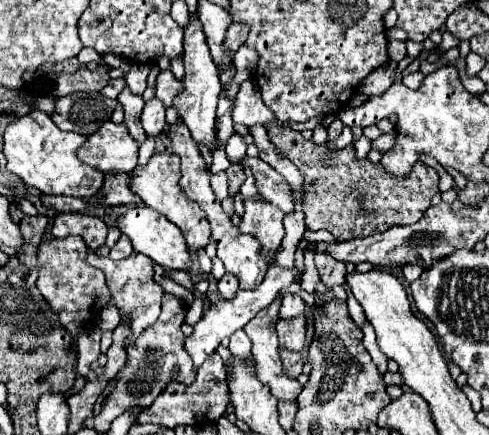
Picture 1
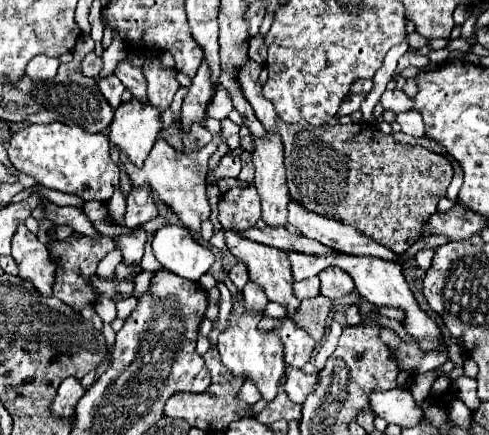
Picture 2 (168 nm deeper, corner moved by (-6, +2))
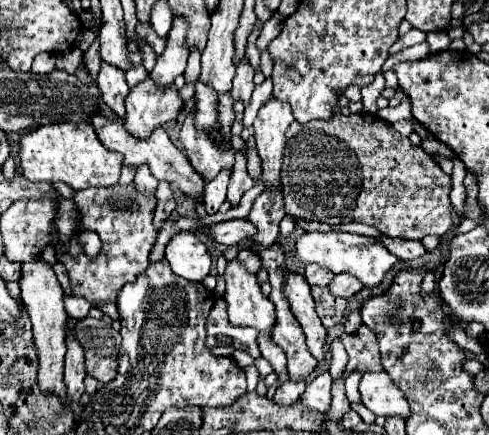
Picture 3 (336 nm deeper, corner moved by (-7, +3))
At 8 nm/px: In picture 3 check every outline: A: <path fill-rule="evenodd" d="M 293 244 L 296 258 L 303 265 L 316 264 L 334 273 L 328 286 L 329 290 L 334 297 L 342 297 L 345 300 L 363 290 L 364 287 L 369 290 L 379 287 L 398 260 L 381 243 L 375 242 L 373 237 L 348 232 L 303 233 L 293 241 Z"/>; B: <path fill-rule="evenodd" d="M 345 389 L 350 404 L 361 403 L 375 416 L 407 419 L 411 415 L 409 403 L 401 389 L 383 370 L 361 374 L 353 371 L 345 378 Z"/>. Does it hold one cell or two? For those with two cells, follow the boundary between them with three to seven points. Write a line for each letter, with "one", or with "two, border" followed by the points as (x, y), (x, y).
A: two, border (334, 274), (346, 272), (354, 276), (364, 286)
B: two, border (362, 374), (358, 383), (361, 401)

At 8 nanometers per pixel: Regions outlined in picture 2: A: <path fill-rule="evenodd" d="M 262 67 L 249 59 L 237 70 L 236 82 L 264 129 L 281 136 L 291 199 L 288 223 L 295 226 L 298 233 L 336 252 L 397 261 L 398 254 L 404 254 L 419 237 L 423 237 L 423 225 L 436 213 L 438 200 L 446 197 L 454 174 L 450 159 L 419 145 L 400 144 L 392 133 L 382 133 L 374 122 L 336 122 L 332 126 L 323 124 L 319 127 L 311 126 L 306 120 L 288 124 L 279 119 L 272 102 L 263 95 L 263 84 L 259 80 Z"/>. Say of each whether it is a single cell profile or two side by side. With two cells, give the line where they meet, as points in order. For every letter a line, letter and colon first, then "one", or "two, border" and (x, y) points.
A: two, border (291, 200), (297, 201), (308, 211), (356, 227), (397, 254)

